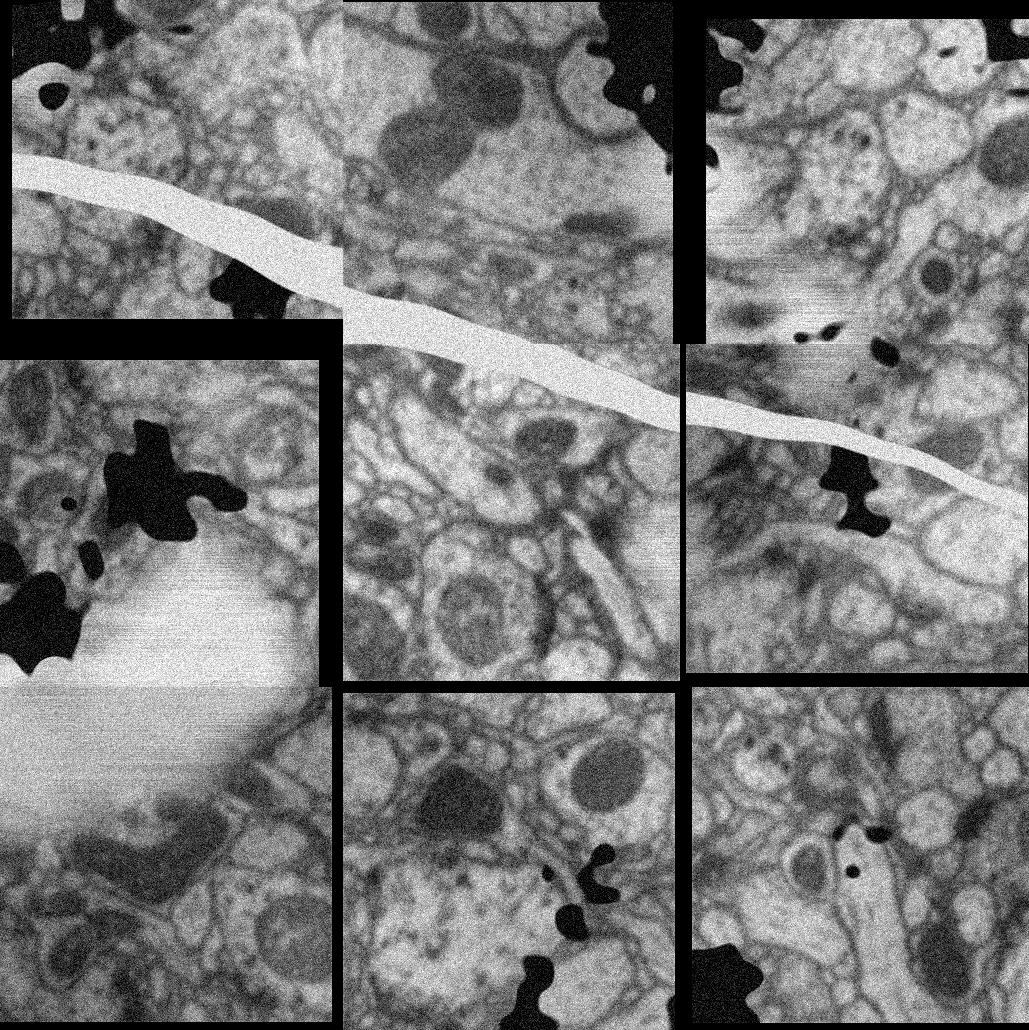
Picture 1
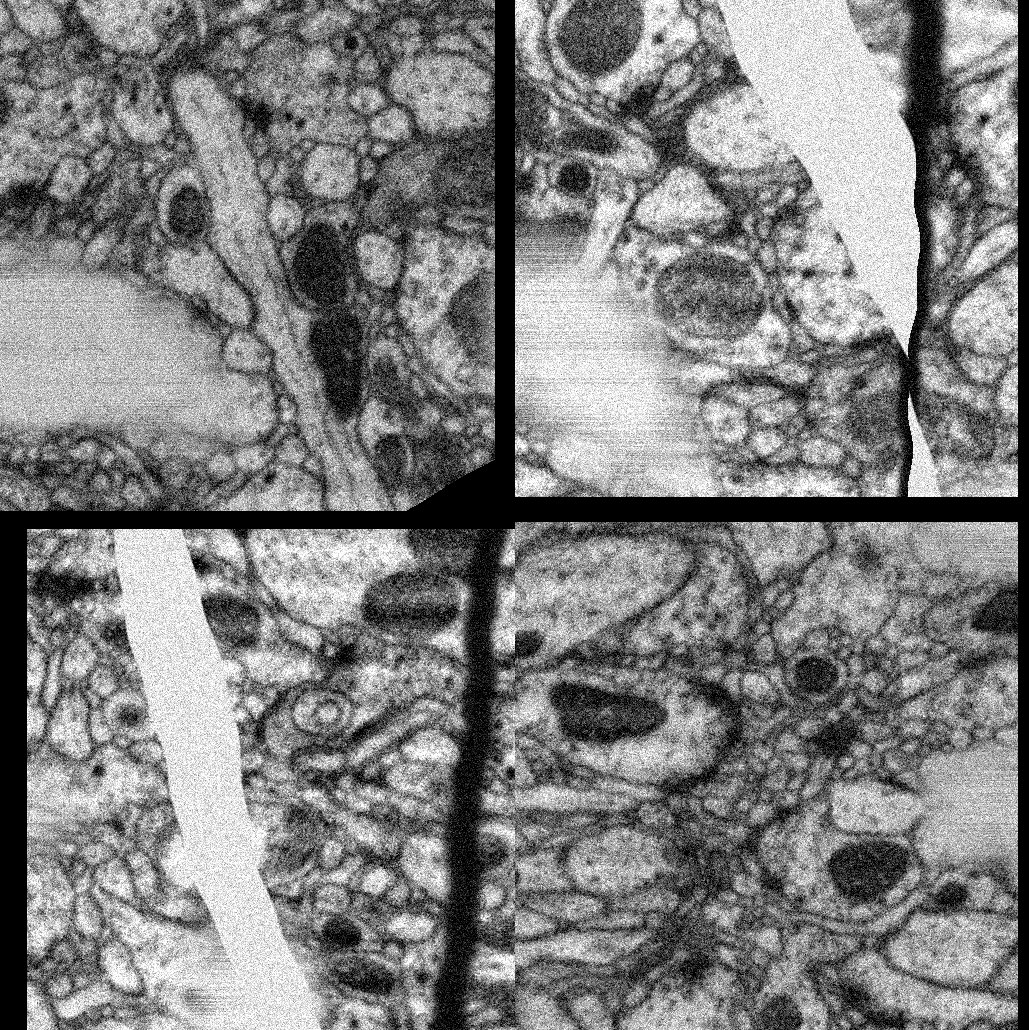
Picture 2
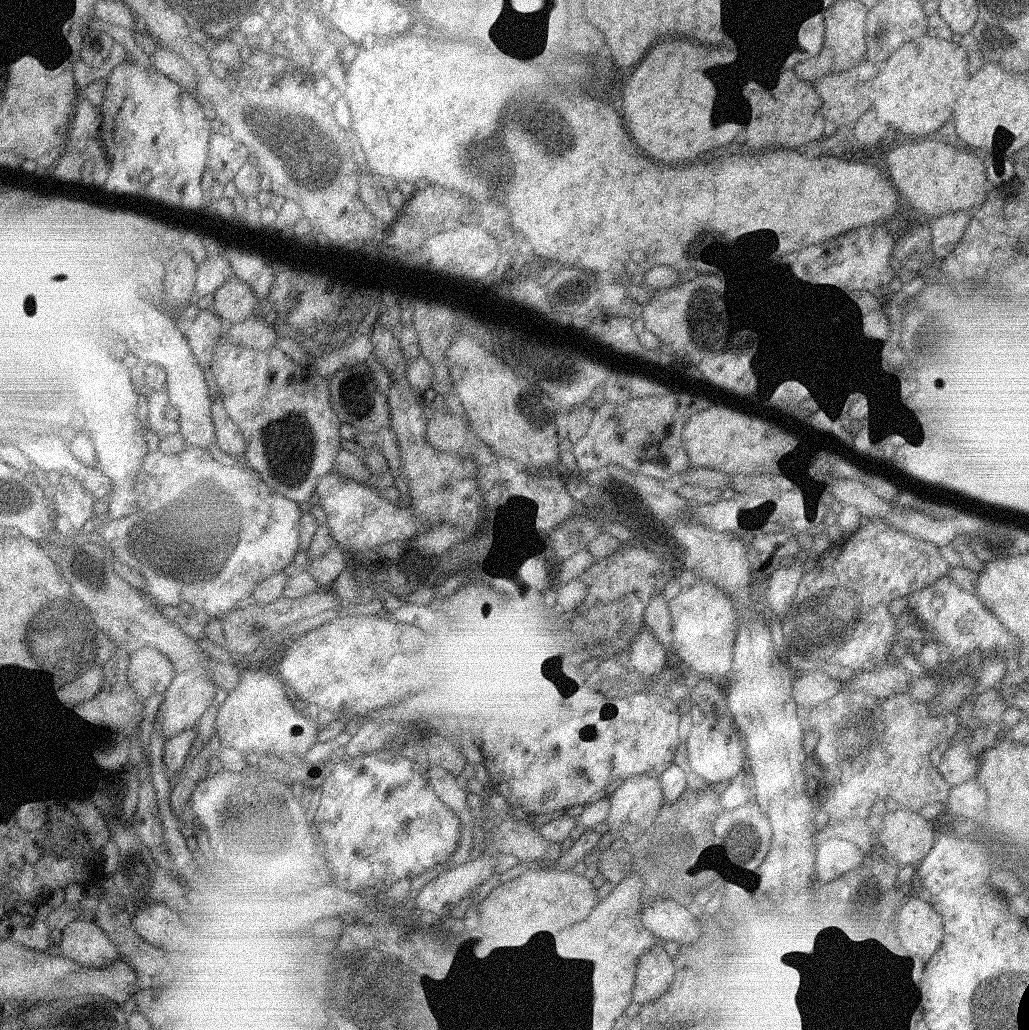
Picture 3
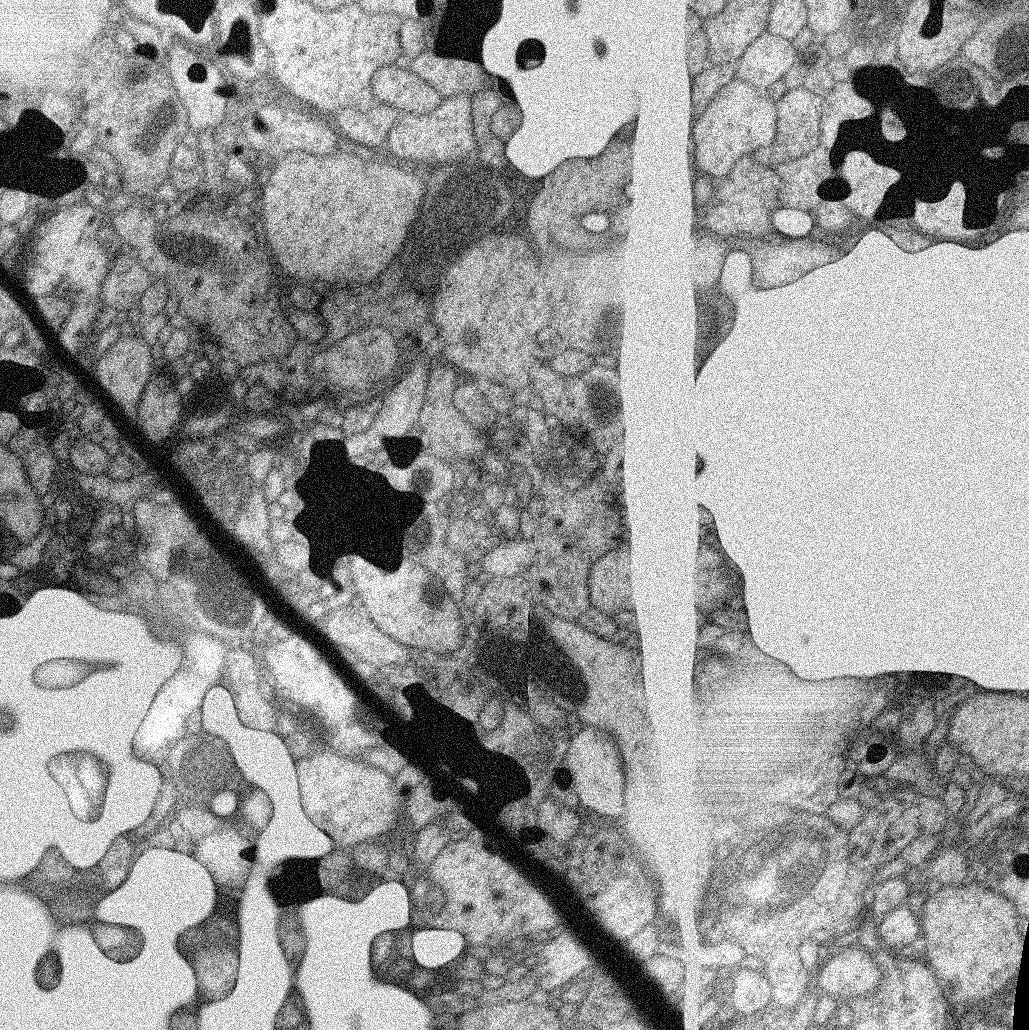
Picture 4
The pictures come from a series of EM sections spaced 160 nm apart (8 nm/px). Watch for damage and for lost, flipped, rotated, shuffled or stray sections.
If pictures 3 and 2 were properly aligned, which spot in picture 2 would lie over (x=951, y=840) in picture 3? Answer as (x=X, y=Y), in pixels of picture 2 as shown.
(x=389, y=171)

